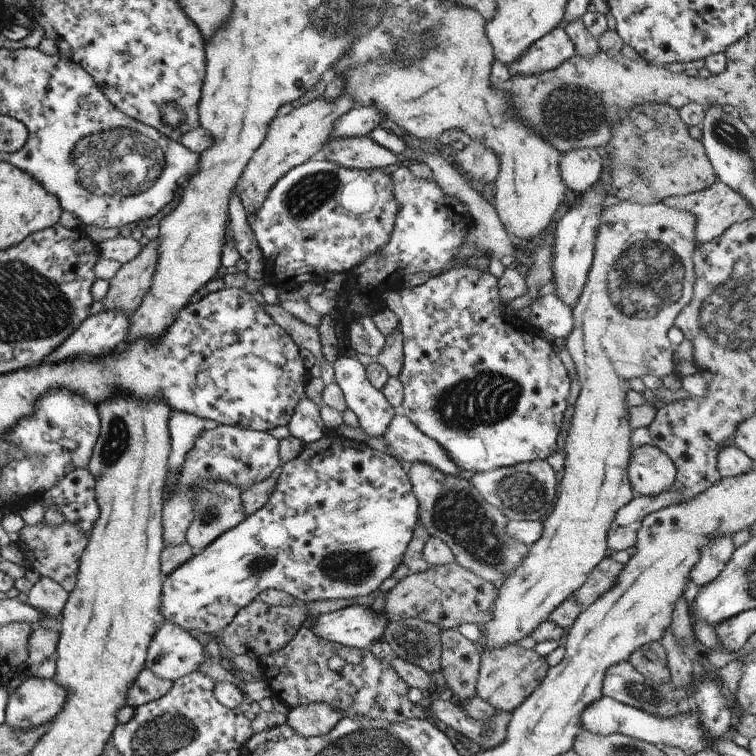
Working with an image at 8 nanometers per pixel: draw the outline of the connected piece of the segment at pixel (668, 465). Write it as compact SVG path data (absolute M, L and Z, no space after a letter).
M653 445L631 450L627 478L635 495L655 496L667 492L675 480L675 464Z

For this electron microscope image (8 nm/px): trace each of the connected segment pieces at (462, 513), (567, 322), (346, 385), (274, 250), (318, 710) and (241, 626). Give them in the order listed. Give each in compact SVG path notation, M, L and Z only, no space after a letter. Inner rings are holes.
M411 462L411 465L407 467L411 492L417 502L418 520L421 520L428 536L442 540L453 553L455 563L487 582L498 585L507 576L511 576L513 570L521 564L521 560L527 556L528 547L505 534L505 524L508 521L506 516L501 514L497 508L487 504L479 496L479 492L471 486L469 480L445 474L423 462Z
M557 296L537 297L529 306L529 314L524 323L533 326L543 336L565 338L573 328L572 308L557 300Z
M341 356L332 362L334 372L334 382L339 386L345 398L345 404L358 420L358 427L363 430L367 438L377 438L381 436L391 419L398 413L391 404L385 400L380 390L377 390L368 380L365 367L363 367L355 356Z
M319 156L288 170L269 189L261 206L254 212L246 212L243 224L263 259L266 284L273 285L277 278L289 278L289 284L320 284L329 274L347 273L359 266L367 254L379 252L389 240L399 210L393 198L391 175L382 169L348 169ZM272 272L277 274L275 280L271 278Z
M317 703L290 708L285 717L285 724L303 738L325 736L340 719L337 710Z
M255 598L247 606L239 608L233 620L221 630L222 643L233 654L247 654L251 660L260 662L265 654L281 650L287 640L291 640L299 624L307 618L306 611L301 602L295 602L293 606L269 606Z

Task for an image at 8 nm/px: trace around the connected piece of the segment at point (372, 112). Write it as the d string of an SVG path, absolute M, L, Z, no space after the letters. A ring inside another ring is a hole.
M373 106L353 107L333 122L329 138L341 136L361 137L368 136L373 128L377 128L385 116Z

